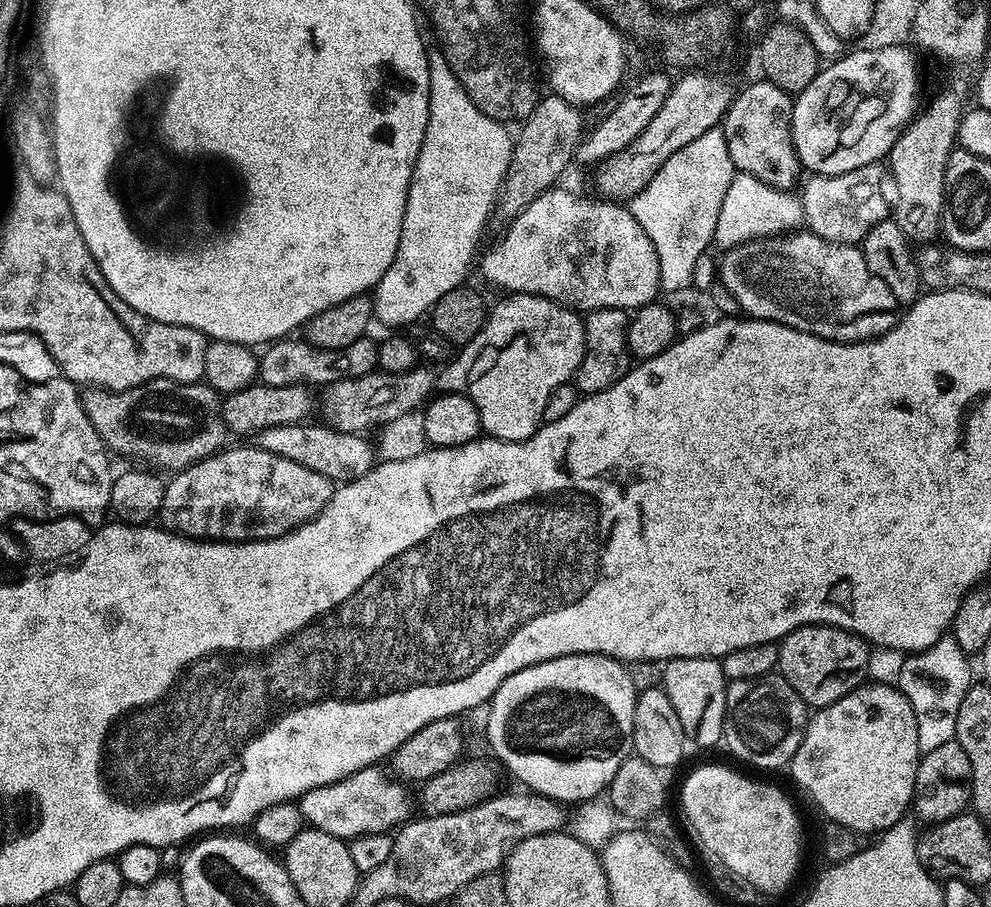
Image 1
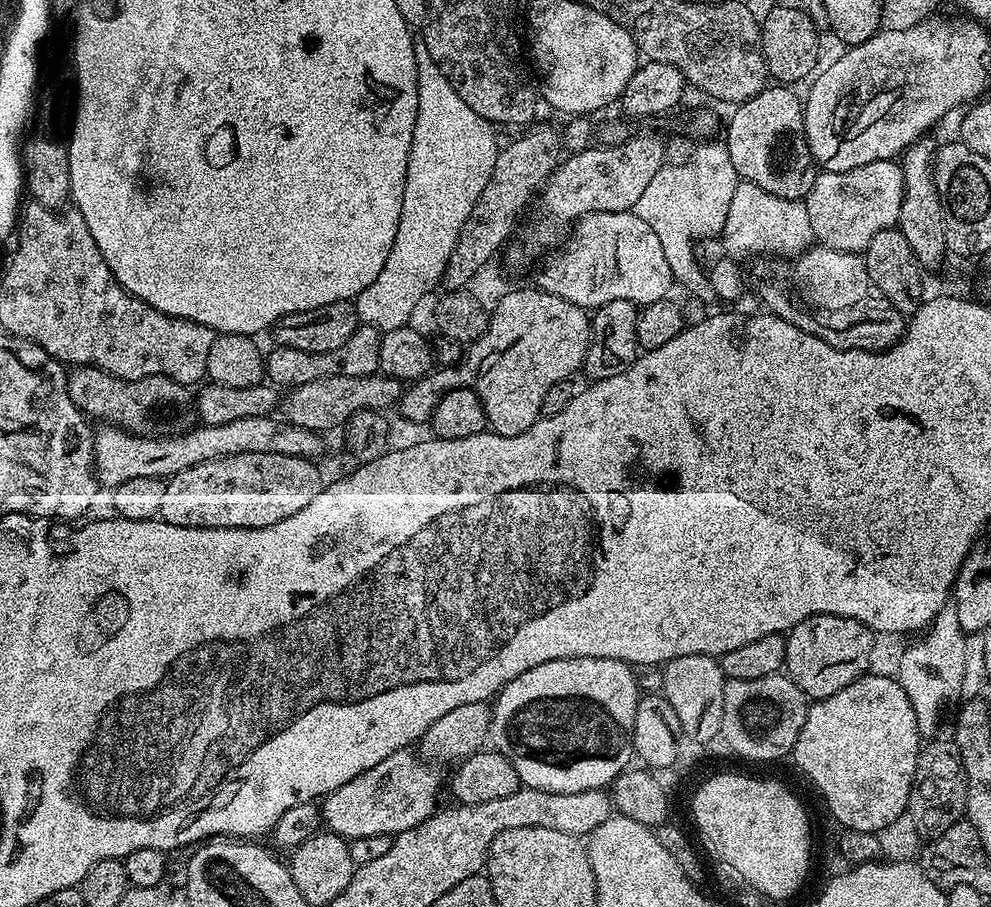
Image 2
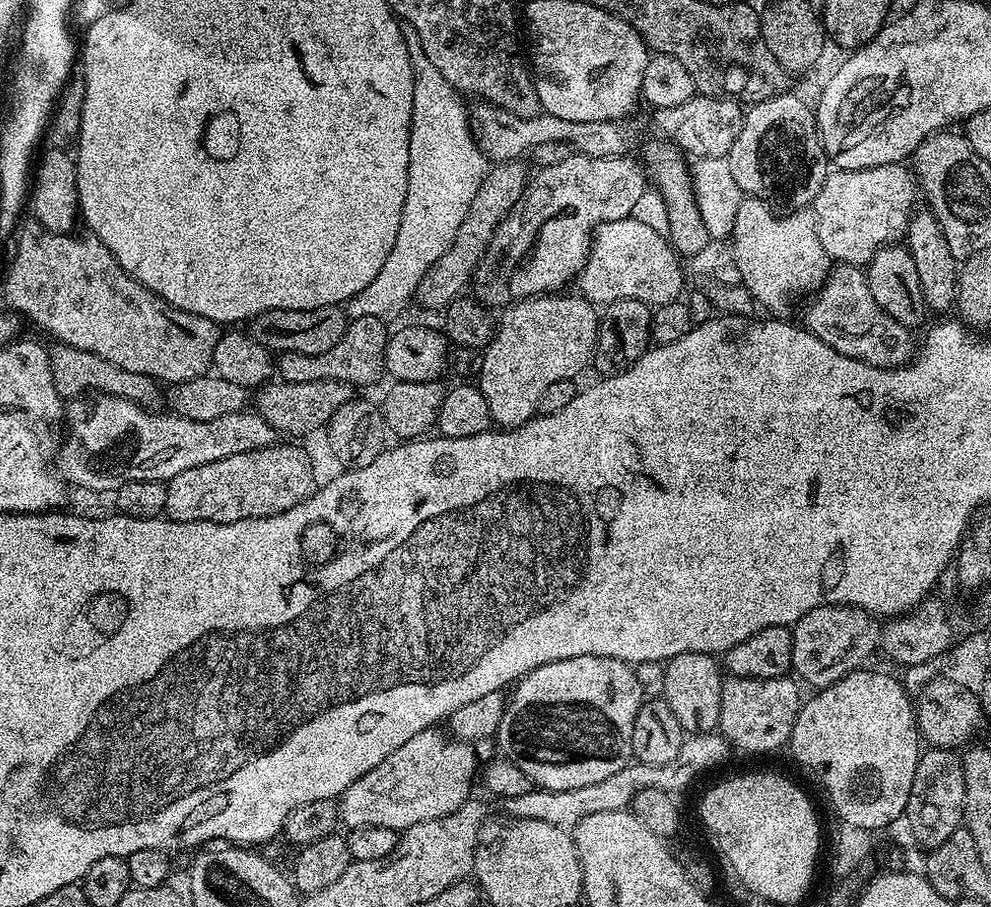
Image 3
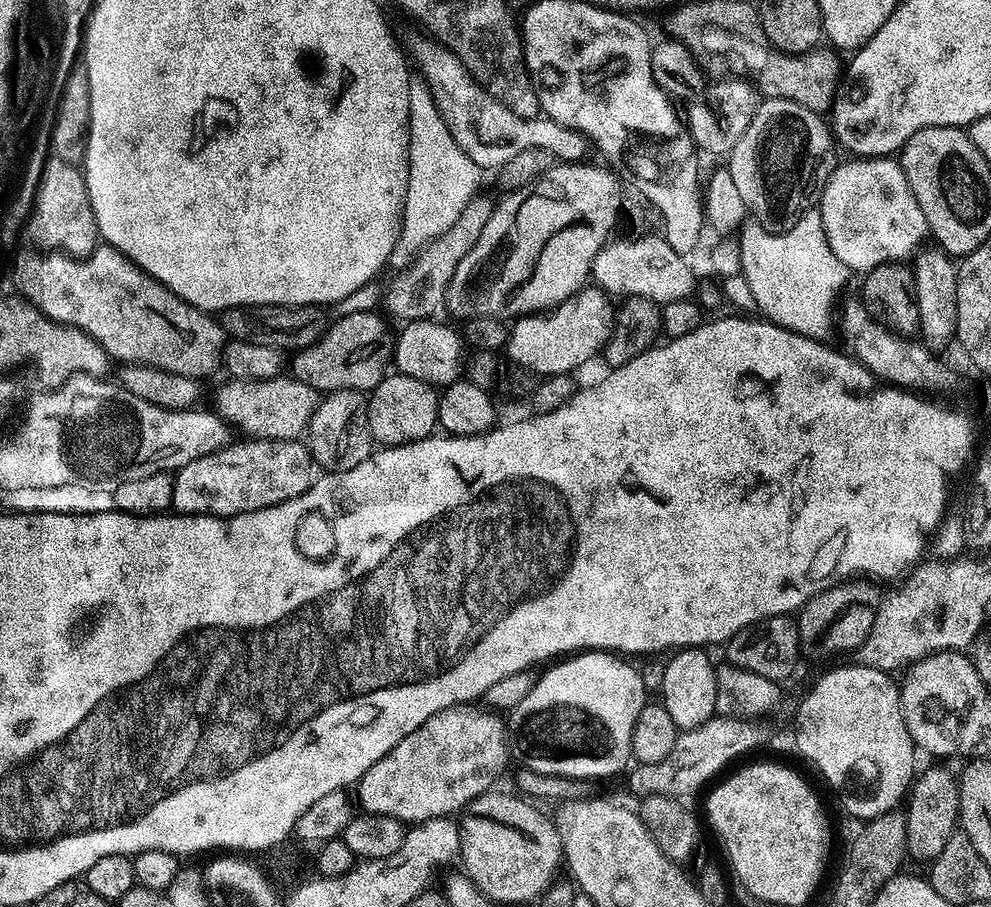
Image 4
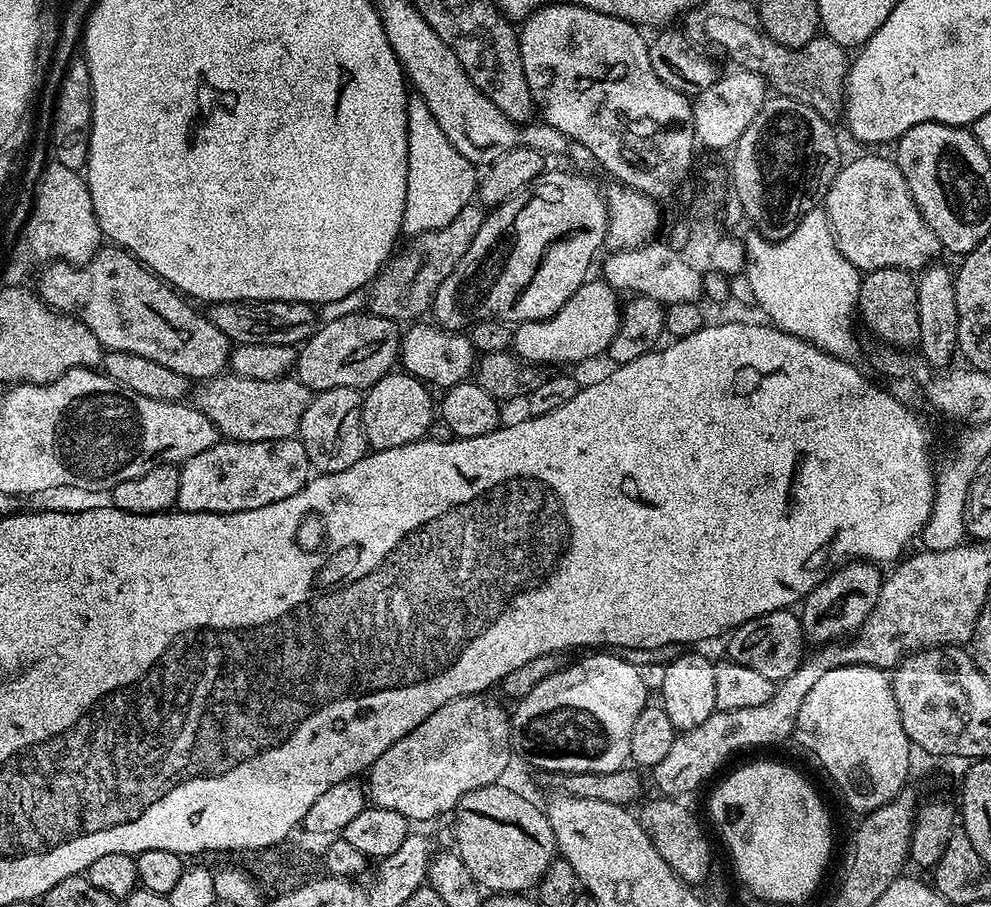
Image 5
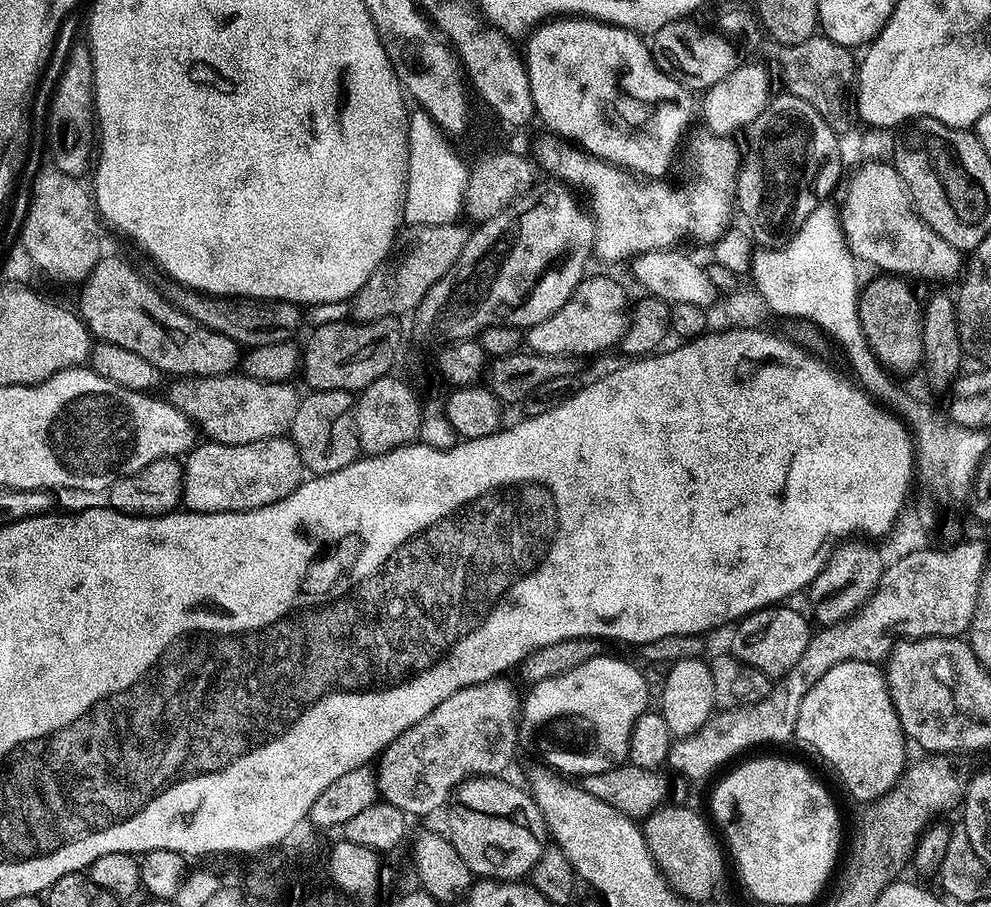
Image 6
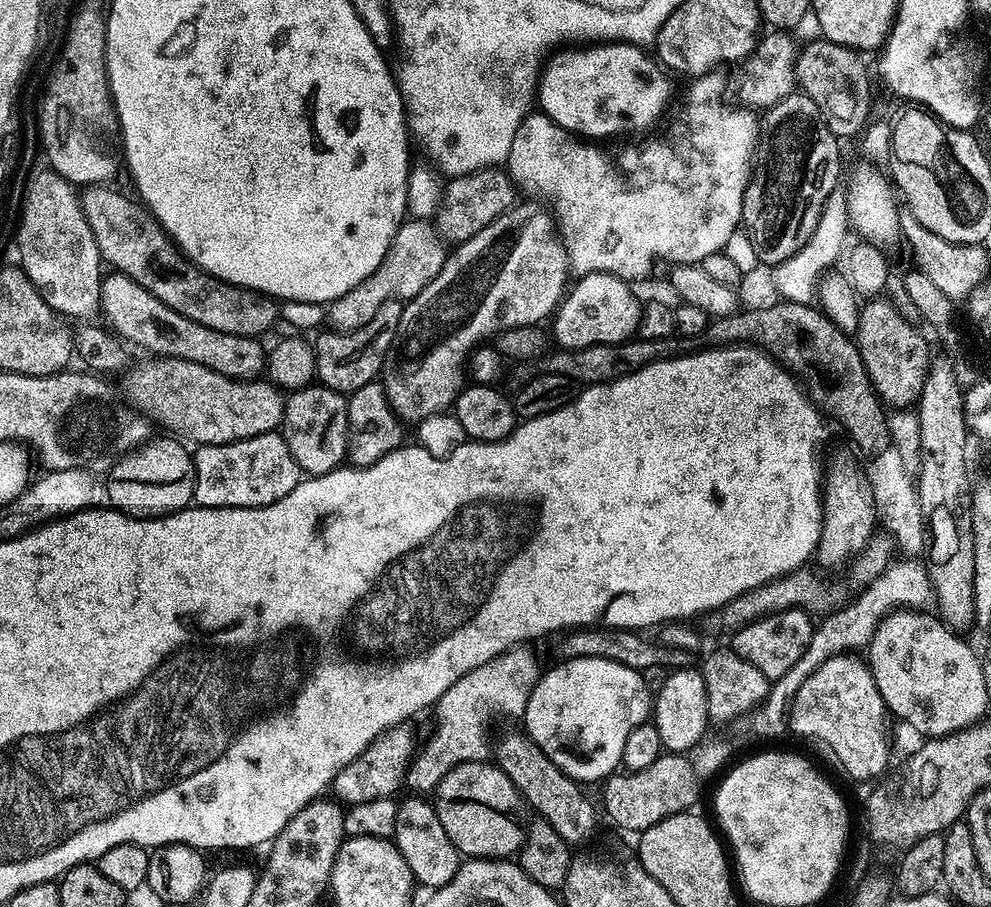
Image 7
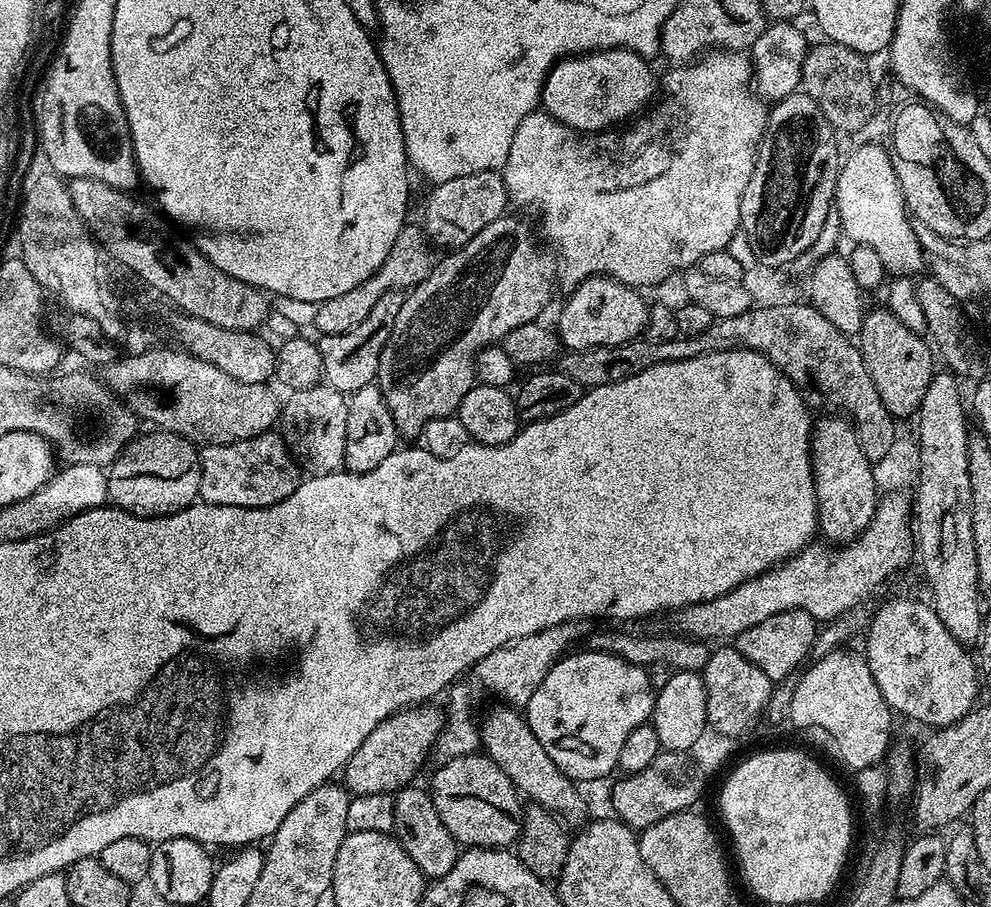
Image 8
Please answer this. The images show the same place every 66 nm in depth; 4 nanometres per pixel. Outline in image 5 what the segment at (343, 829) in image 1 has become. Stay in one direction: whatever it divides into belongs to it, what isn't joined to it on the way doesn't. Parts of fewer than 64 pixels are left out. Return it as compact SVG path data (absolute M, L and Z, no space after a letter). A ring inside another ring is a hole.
M479 694L477 696L459 696L457 700L446 702L446 706L442 706L438 710L434 710L434 714L430 714L430 718L426 718L418 726L414 726L414 730L410 730L410 734L406 734L402 738L398 738L398 742L394 742L394 746L390 746L390 750L386 750L373 763L366 773L366 796L375 807L385 808L386 810L398 810L398 814L405 816L408 821L416 822L416 820L432 820L435 816L440 816L443 812L451 813L453 809L460 803L460 799L466 794L470 794L470 790L478 790L487 784L497 783L501 779L500 775L508 768L508 763L514 757L514 745L512 742L512 721L510 719L509 709L504 709L496 700L491 700L491 695Z

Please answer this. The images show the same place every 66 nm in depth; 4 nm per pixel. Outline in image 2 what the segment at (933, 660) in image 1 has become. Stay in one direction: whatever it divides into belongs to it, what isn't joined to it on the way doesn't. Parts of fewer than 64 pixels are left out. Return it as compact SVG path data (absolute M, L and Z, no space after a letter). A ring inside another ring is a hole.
M952 595L948 596L946 602L942 604L942 609L935 616L929 630L920 639L922 639L920 642L905 647L896 679L910 699L915 718L918 719L921 735L928 738L936 734L934 732L940 722L942 708L959 692L966 674L966 652L968 650L966 640L968 640L968 636L959 625L957 602L954 601Z

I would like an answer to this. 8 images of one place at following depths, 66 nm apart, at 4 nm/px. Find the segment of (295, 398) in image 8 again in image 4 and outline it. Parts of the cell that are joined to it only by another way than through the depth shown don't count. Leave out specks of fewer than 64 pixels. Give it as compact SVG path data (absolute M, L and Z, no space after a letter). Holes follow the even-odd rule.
M338 390L327 393L326 399L316 410L316 416L308 424L306 433L308 450L313 461L320 464L325 473L345 472L358 462L366 462L374 451L374 441L368 417L368 396L354 390Z

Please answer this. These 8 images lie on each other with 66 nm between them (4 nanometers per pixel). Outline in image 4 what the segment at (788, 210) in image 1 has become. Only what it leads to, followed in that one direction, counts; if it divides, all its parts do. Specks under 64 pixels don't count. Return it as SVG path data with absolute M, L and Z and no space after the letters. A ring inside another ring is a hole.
M819 211L804 212L798 222L794 222L794 226L790 226L785 232L771 232L757 220L745 221L739 229L737 244L739 256L742 258L740 270L743 283L754 294L756 307L763 319L791 332L808 336L812 340L823 341L830 324L832 302L847 282L848 276L850 277L850 269L838 262L834 250L830 250L826 234L822 230Z

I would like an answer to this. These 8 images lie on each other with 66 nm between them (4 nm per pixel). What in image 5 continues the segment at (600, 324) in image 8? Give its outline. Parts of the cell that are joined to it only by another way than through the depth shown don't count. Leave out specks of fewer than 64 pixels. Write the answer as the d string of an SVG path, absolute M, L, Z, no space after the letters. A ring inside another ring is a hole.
M589 278L584 281L582 286L578 286L578 290L574 290L574 294L568 301L566 301L563 306L560 307L556 313L550 318L546 318L545 320L531 320L530 322L526 322L525 324L519 325L515 329L514 332L514 352L515 355L519 356L521 360L528 360L531 364L539 364L541 366L549 366L548 364L576 364L579 360L592 360L595 356L603 357L605 353L608 351L608 347L610 346L610 342L614 342L614 334L618 334L618 326L620 325L620 314L622 311L622 300L618 295L617 289L611 288L607 282L603 279L597 278Z

